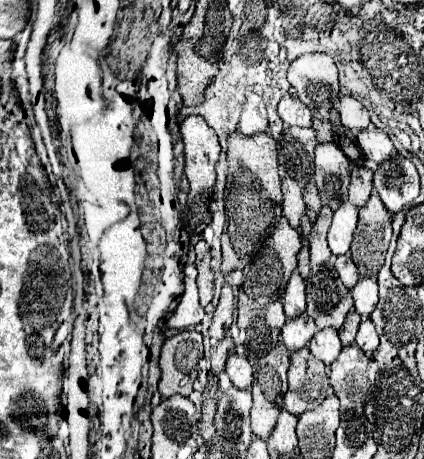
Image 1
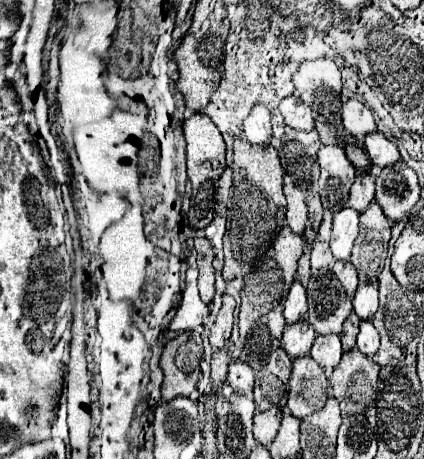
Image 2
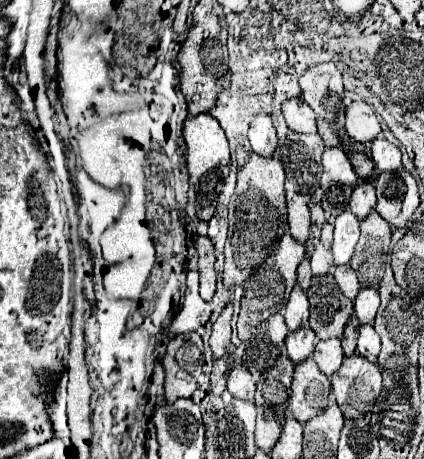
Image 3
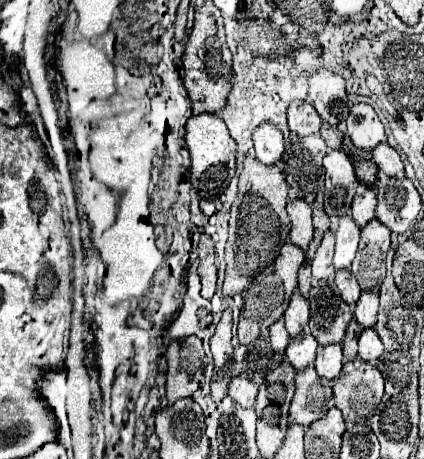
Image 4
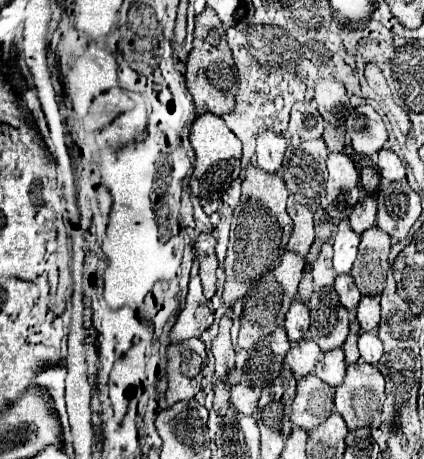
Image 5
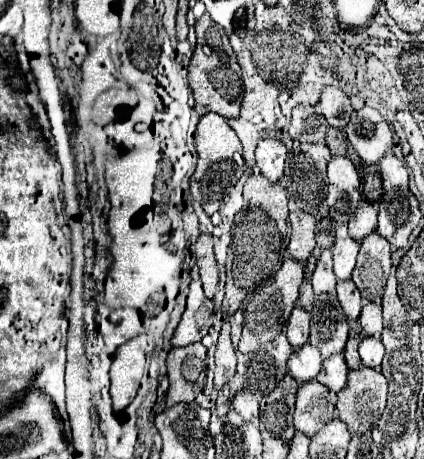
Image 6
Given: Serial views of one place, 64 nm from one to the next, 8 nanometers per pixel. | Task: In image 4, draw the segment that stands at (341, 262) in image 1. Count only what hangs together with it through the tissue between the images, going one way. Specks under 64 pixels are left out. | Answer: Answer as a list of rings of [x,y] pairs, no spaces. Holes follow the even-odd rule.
[[[338,270],[336,272],[336,286],[340,290],[340,296],[346,304],[354,306],[360,298],[360,288],[358,288],[358,282],[356,278],[352,276],[350,270]]]

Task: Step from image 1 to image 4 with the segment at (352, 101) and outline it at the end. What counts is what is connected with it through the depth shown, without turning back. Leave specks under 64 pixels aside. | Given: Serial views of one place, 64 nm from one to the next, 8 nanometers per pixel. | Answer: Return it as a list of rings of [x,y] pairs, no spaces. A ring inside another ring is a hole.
[[[354,104],[348,116],[348,136],[356,148],[372,150],[382,140],[386,140],[384,124],[376,116],[374,108],[368,104]]]

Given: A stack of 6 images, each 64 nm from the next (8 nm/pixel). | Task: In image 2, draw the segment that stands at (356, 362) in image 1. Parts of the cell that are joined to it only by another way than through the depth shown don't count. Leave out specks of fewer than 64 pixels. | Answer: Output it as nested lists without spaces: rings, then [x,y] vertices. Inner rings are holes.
[[[356,348],[342,354],[340,364],[330,376],[334,398],[340,402],[340,408],[348,412],[342,416],[360,416],[356,410],[366,410],[364,402],[376,398],[378,384],[380,366]]]

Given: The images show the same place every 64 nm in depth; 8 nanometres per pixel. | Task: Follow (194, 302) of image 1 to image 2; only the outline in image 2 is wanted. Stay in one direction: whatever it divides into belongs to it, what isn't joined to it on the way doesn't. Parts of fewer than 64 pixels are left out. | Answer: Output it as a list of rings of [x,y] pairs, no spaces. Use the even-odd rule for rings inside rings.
[[[188,268],[182,304],[170,322],[170,330],[174,330],[174,332],[186,332],[186,330],[198,328],[198,326],[202,326],[204,318],[208,318],[208,314],[210,314],[208,304],[204,304],[198,296],[196,280],[198,280],[198,268]]]

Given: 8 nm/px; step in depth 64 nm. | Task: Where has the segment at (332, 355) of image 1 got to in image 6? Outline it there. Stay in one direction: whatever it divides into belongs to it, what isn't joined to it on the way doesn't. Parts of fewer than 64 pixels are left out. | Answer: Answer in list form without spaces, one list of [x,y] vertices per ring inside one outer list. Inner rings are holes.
[[[336,354],[336,356],[330,356],[328,360],[324,360],[322,362],[322,372],[316,380],[332,392],[344,390],[344,386],[348,384],[348,366],[344,362],[344,356]]]

